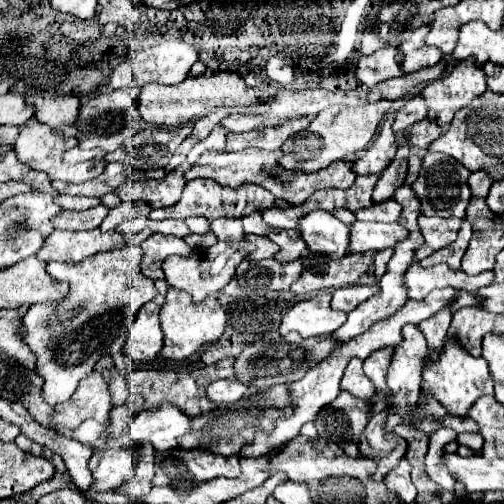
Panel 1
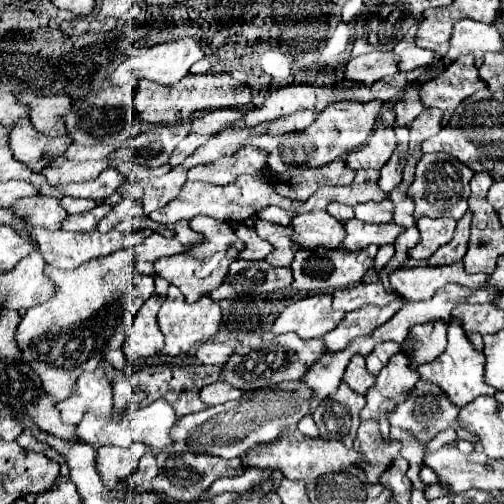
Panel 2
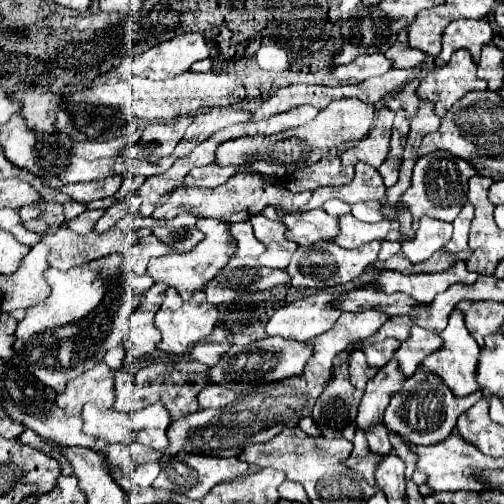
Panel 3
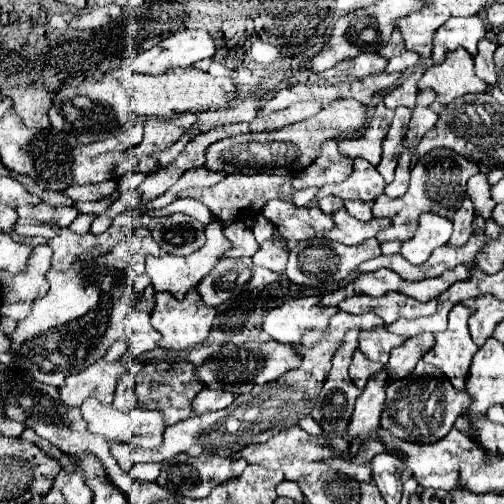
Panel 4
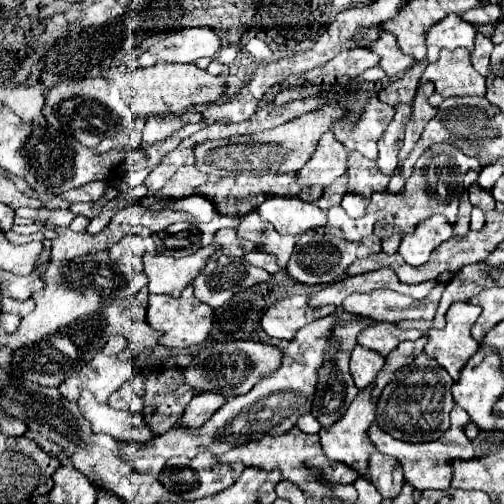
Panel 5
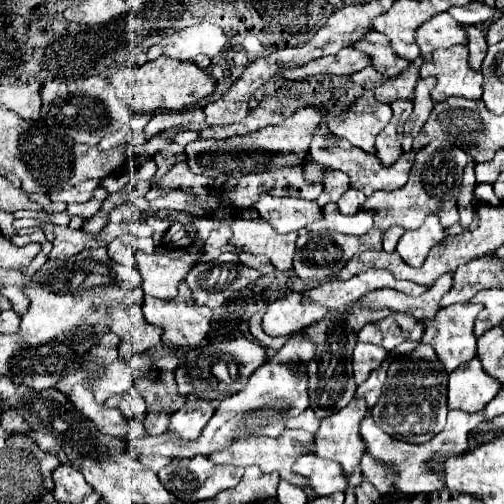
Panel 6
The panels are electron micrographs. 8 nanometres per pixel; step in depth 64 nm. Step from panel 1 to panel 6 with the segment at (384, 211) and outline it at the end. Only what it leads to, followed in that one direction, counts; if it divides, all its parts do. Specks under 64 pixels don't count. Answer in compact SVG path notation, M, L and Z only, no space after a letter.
M350 188L346 194L342 194L342 198L338 200L338 208L342 214L356 214L358 210L362 210L367 197L360 190Z

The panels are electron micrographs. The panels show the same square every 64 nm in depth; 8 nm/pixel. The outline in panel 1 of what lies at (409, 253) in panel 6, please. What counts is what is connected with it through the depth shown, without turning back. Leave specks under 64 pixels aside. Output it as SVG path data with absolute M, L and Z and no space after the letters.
M420 214L418 224L420 224L420 230L422 230L424 240L426 240L426 244L416 250L416 260L422 260L422 258L428 258L430 254L434 254L436 250L452 244L458 236L462 220Z

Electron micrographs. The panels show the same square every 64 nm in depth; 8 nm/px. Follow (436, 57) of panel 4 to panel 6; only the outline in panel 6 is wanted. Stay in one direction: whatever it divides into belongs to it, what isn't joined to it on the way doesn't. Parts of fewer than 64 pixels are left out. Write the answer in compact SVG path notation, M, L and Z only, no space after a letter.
M448 12L434 16L424 22L416 32L420 52L426 60L432 60L436 48L450 48L456 44L468 44L468 34L460 22L456 22Z

